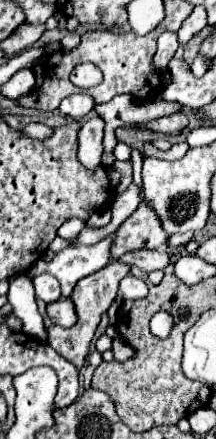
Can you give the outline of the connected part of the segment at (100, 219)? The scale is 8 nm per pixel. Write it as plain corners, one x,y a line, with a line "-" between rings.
105,210
102,212
94,213
86,222
88,228
94,229
106,226
111,220
111,211

